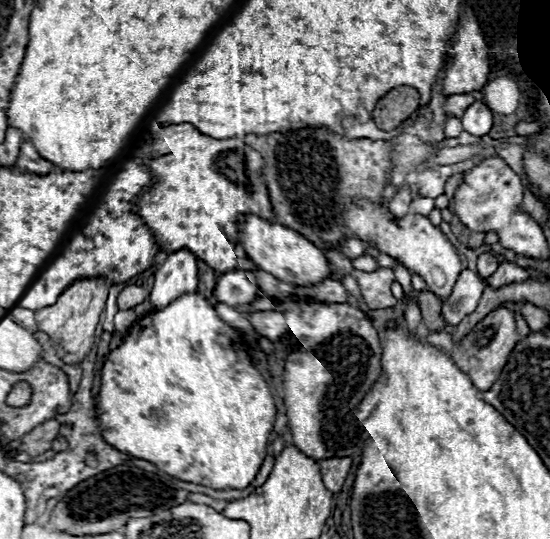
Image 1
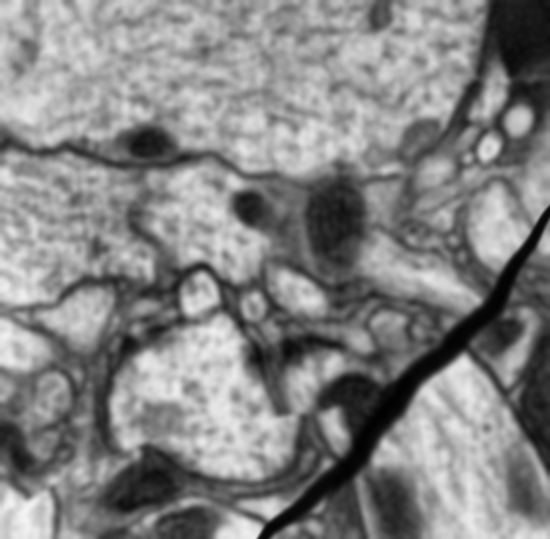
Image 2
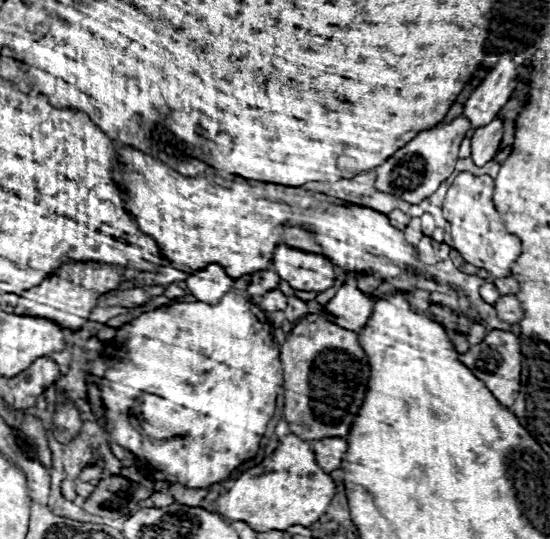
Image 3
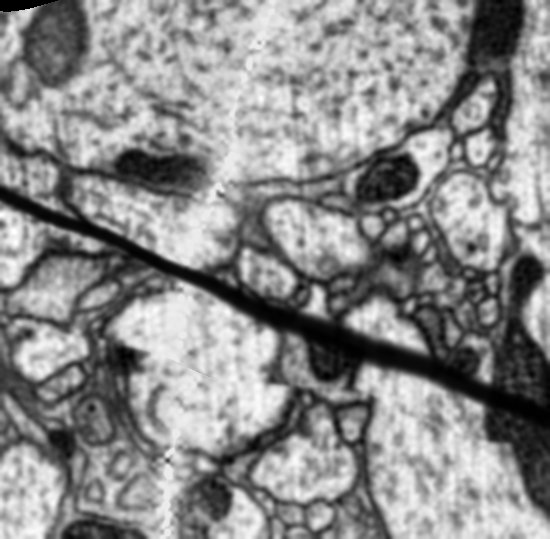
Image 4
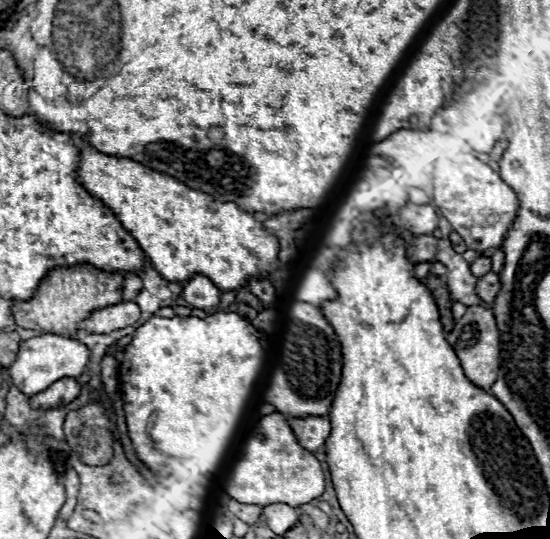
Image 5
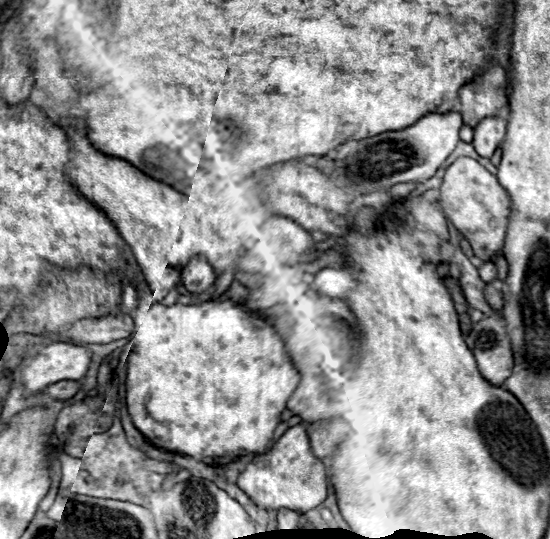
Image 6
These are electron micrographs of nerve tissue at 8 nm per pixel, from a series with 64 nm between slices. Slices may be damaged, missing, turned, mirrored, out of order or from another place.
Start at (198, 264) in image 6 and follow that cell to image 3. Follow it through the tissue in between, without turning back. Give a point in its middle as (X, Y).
(209, 285)

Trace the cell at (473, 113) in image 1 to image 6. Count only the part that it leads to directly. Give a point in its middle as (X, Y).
(490, 134)

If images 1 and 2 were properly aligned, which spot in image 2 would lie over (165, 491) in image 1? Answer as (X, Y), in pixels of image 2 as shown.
(171, 483)

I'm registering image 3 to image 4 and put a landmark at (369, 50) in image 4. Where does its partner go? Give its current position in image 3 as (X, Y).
(372, 52)

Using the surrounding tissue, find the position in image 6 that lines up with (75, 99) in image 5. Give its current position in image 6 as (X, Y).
(75, 94)

